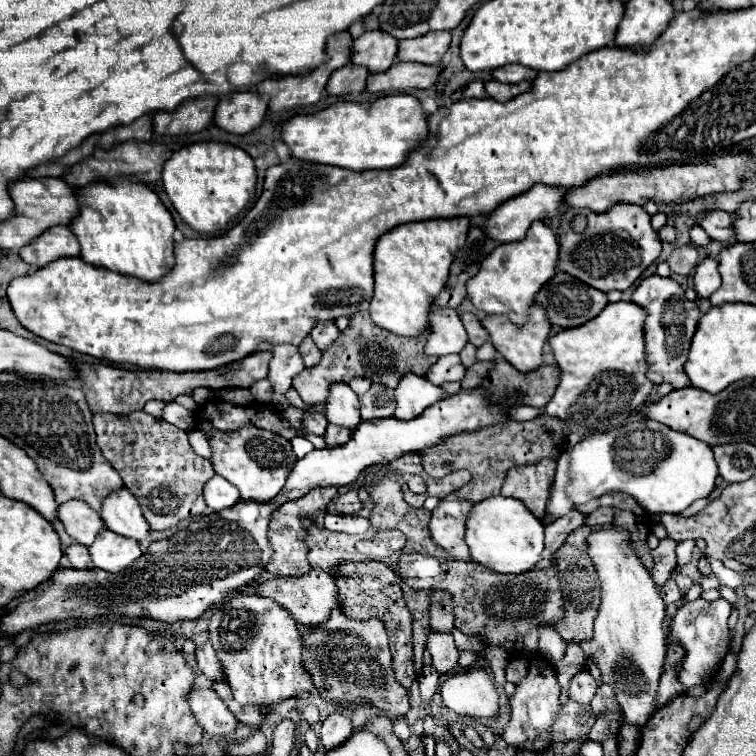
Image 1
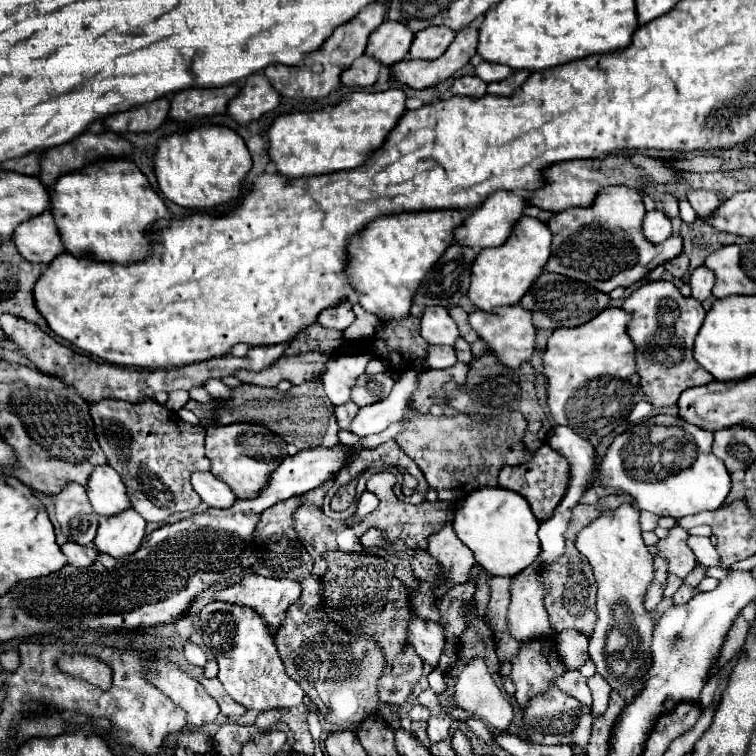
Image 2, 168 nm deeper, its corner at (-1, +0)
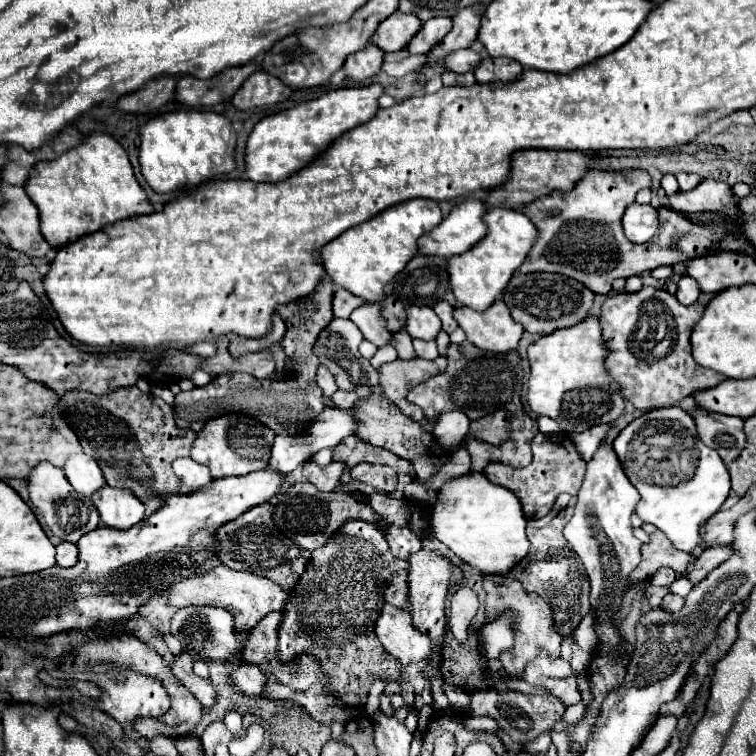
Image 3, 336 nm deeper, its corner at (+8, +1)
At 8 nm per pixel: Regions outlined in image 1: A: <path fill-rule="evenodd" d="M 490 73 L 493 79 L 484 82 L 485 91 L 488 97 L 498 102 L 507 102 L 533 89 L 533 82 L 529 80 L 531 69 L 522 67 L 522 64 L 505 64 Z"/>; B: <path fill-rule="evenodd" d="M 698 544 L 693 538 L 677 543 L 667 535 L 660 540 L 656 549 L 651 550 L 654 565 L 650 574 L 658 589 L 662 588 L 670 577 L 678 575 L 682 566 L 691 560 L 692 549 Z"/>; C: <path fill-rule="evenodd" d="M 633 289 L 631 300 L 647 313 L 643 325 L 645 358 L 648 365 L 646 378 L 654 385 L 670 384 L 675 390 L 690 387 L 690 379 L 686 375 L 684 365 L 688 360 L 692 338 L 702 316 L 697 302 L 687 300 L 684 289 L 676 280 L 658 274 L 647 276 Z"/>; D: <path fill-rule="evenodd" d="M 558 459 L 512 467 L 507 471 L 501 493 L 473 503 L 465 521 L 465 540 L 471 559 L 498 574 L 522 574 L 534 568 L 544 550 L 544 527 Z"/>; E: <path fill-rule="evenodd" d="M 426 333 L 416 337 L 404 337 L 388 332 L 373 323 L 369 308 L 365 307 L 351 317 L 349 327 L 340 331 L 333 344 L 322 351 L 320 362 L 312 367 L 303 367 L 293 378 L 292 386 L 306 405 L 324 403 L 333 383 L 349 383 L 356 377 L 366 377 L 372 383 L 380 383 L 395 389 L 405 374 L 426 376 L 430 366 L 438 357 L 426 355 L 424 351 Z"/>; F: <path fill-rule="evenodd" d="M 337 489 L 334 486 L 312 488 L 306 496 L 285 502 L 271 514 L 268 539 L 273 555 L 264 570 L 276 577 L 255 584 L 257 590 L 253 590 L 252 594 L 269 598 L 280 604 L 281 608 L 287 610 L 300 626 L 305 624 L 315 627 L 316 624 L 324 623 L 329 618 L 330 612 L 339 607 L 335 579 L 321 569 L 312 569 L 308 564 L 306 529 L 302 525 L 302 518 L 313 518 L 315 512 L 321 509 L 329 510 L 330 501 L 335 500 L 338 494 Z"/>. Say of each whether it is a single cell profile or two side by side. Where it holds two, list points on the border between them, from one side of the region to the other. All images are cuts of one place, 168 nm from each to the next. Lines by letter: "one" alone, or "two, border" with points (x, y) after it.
A: two, border (493, 79), (504, 83), (517, 83), (523, 79), (529, 81)
B: two, border (677, 543), (674, 548), (676, 565), (670, 572), (671, 576)
C: one
D: two, border (500, 494), (518, 499), (544, 522)
E: one
F: two, border (312, 569), (300, 575), (276, 577)

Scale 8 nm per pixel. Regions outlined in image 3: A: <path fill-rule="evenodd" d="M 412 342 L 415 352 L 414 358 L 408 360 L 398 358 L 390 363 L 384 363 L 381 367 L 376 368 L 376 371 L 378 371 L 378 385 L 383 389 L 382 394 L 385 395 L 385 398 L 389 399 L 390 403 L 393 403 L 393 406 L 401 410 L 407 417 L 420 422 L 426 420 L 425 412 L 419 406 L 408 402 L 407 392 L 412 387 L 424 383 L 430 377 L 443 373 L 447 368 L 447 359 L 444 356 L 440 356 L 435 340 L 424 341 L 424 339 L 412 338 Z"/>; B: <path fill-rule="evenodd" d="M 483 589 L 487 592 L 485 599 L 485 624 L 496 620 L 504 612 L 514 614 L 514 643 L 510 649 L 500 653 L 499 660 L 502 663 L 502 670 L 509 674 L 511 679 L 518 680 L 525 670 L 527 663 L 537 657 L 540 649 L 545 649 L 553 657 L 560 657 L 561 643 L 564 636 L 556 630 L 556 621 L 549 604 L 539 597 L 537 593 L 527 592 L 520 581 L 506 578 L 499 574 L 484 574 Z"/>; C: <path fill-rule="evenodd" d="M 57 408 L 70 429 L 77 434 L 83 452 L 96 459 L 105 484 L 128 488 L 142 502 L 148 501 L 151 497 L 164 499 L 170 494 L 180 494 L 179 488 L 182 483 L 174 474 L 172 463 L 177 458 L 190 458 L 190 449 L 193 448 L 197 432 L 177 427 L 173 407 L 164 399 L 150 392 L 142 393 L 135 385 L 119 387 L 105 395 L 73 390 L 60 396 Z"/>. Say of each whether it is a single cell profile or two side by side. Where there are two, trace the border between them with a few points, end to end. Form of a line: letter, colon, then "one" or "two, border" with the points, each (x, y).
A: two, border (415, 356), (418, 355), (428, 359), (440, 356)
B: one
C: one

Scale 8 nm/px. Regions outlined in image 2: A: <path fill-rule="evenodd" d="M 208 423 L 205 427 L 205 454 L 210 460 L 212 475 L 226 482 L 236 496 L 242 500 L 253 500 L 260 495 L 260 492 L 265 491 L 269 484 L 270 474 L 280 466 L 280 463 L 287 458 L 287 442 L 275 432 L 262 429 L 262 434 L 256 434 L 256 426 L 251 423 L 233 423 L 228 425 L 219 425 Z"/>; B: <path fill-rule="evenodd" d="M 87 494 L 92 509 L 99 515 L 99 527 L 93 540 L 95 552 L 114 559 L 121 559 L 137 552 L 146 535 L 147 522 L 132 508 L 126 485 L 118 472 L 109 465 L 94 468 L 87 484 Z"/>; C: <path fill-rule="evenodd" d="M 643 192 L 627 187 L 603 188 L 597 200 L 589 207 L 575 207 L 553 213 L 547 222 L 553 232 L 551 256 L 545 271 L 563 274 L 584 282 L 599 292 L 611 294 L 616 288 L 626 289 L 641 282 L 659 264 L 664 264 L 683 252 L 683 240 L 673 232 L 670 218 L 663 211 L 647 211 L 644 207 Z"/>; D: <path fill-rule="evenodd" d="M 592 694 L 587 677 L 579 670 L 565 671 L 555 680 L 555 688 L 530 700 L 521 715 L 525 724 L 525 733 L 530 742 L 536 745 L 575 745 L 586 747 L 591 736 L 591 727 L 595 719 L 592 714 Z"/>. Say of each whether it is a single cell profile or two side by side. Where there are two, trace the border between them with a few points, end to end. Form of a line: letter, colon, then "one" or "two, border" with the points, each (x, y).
A: one
B: two, border (131, 508), (124, 510), (120, 514), (101, 515), (99, 517)
C: two, border (647, 211), (643, 216), (642, 230), (643, 234), (650, 241), (663, 241), (673, 233)
D: two, border (555, 687), (573, 697), (590, 705)

